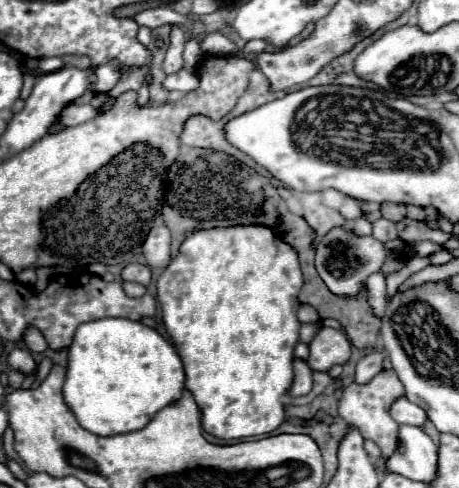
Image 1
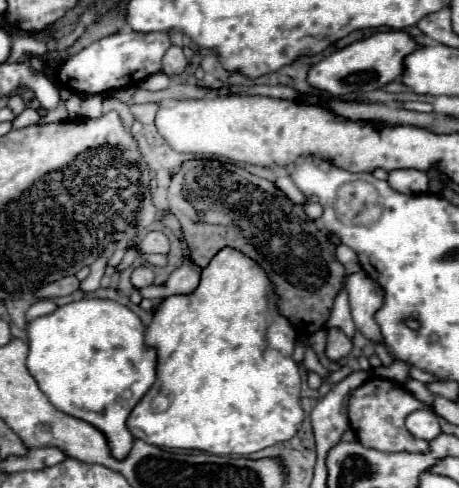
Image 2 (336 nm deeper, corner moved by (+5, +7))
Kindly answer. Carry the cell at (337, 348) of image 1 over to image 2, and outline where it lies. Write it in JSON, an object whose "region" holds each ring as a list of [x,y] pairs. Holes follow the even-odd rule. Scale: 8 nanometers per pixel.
{"region":[[[326,328],[328,332],[328,340],[326,340],[326,356],[332,360],[332,362],[338,362],[340,358],[348,356],[348,352],[352,350],[352,342],[350,338],[338,330],[338,328]]]}

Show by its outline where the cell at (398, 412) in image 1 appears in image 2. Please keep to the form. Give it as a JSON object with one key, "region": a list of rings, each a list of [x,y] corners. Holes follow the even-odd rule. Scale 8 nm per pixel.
{"region":[[[422,408],[422,410],[416,410],[416,412],[408,414],[406,428],[414,436],[418,436],[422,440],[432,440],[432,438],[436,438],[442,432],[438,416],[432,410],[428,410],[428,408]]]}

